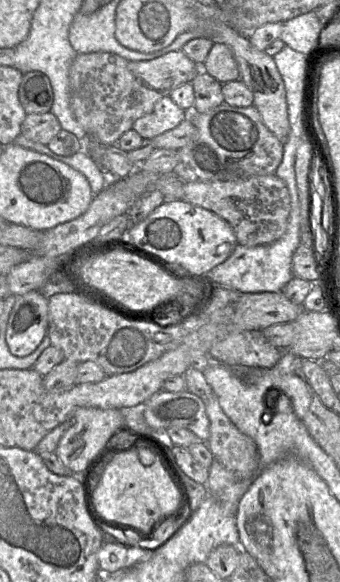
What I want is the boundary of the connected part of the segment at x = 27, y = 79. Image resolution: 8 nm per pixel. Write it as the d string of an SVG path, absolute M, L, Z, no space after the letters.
M38 71L24 74L19 85L19 100L27 114L50 112L54 94L49 78Z

